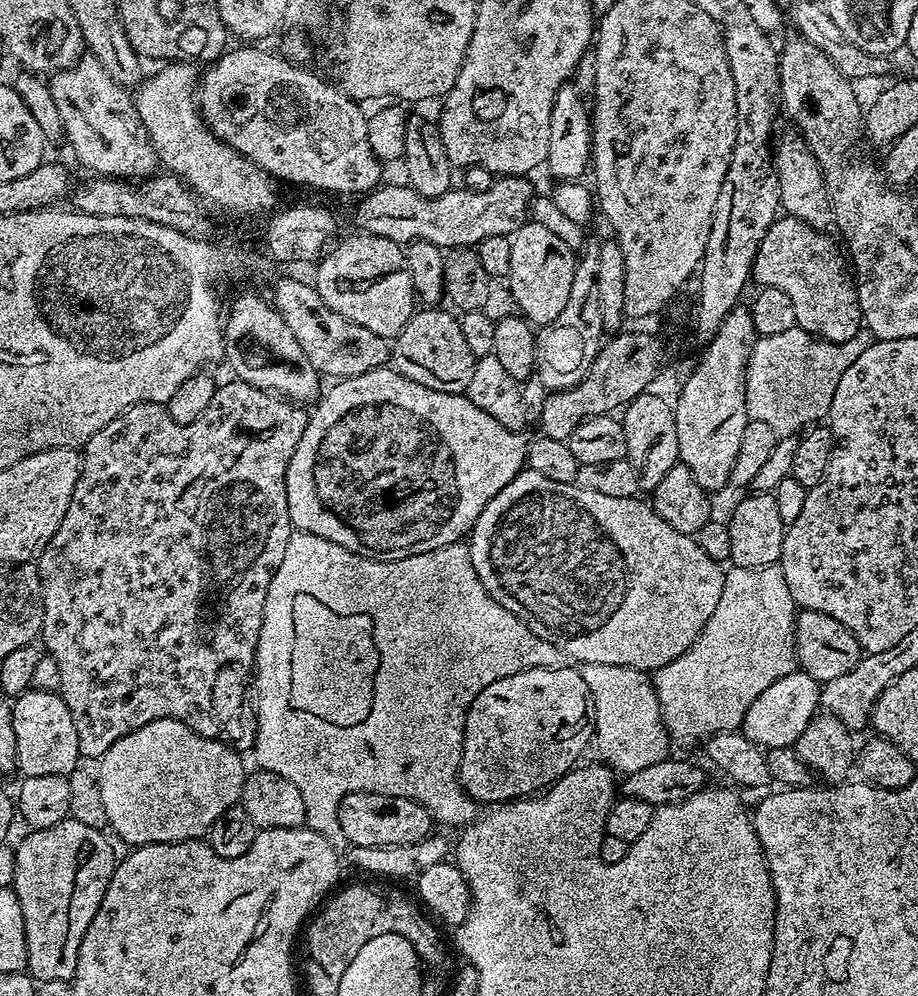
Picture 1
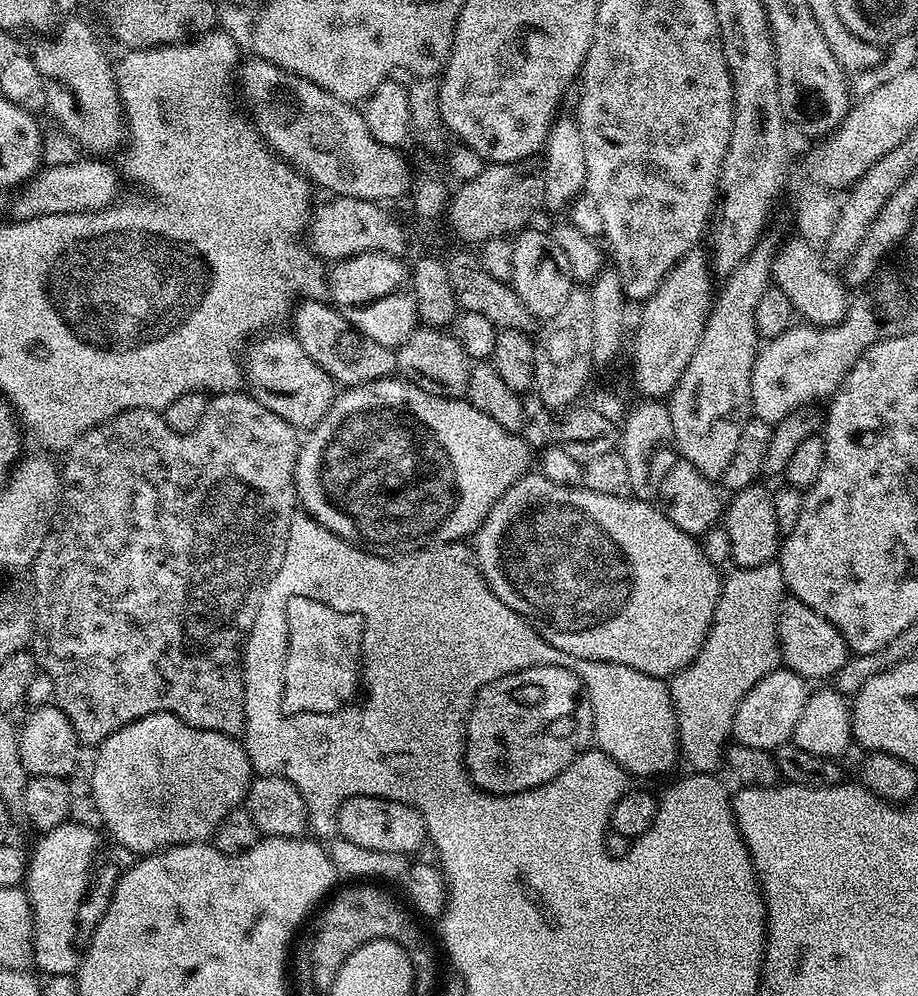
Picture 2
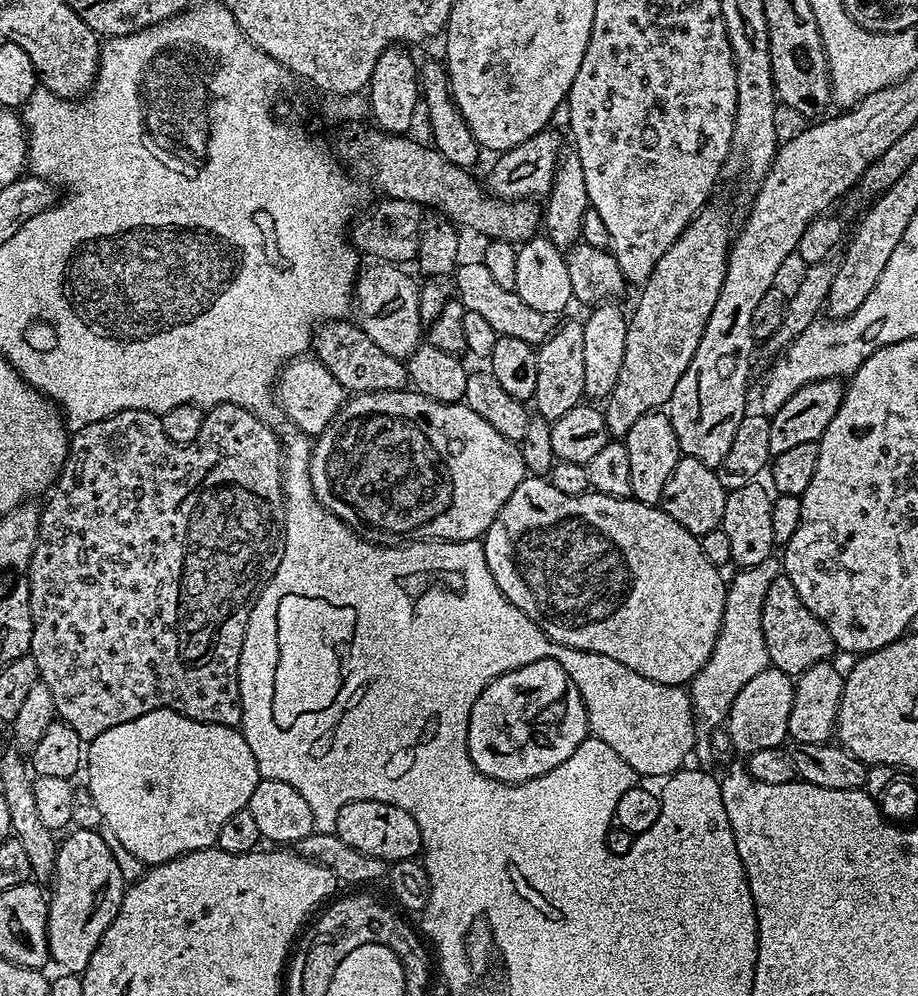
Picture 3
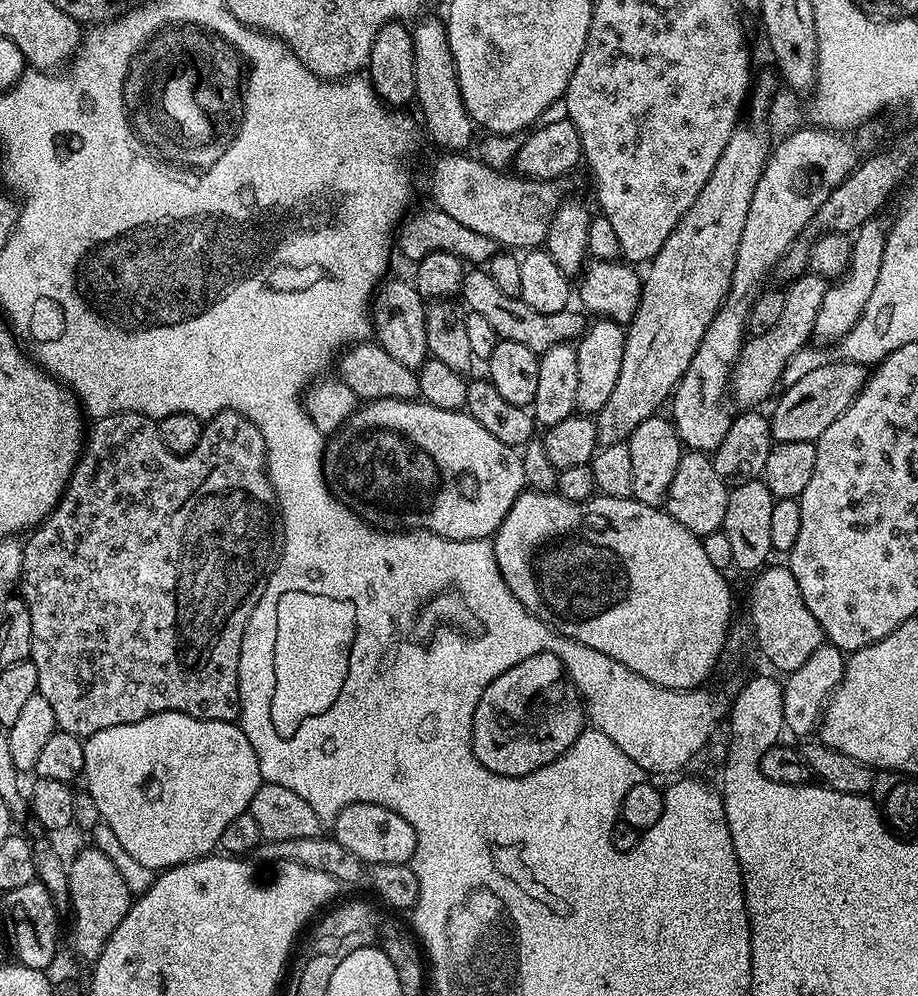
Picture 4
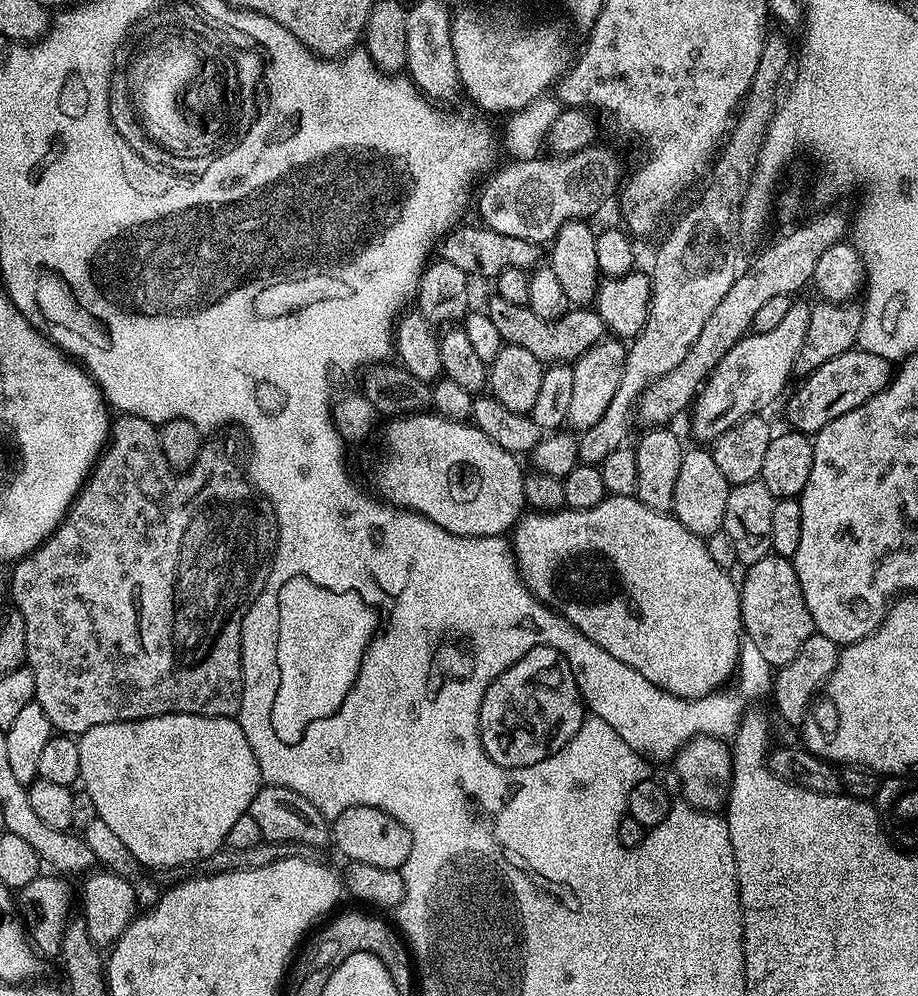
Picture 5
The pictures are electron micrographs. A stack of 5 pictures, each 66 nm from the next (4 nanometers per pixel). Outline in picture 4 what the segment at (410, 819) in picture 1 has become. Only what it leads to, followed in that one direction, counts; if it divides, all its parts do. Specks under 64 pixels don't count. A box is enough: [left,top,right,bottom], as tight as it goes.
[330,802,416,866]

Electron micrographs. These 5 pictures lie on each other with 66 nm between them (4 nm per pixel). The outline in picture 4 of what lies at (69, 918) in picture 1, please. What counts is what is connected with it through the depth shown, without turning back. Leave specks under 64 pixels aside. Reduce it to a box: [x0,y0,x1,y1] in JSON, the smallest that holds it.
[67,846,133,962]

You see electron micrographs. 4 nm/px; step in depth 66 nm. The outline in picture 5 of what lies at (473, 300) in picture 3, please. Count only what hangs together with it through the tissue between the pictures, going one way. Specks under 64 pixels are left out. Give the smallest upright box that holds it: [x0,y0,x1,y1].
[486,295,606,365]

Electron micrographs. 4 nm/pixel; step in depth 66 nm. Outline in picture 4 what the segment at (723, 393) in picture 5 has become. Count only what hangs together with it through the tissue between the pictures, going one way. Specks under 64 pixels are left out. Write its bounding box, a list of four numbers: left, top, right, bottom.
[730,274,829,409]

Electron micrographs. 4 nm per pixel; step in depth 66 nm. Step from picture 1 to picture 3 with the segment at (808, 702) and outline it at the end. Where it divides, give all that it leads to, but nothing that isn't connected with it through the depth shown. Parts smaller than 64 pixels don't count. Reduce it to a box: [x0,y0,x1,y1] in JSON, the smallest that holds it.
[726,667,794,754]

